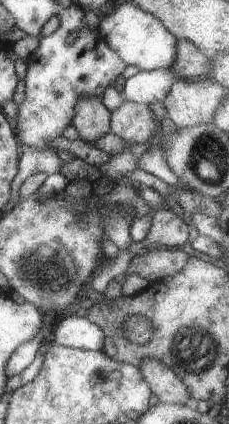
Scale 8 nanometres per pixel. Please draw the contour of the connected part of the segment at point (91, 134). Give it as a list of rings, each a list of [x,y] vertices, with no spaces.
[[[81,98],[76,107],[73,126],[80,139],[94,144],[97,139],[110,132],[111,111],[100,98]]]

